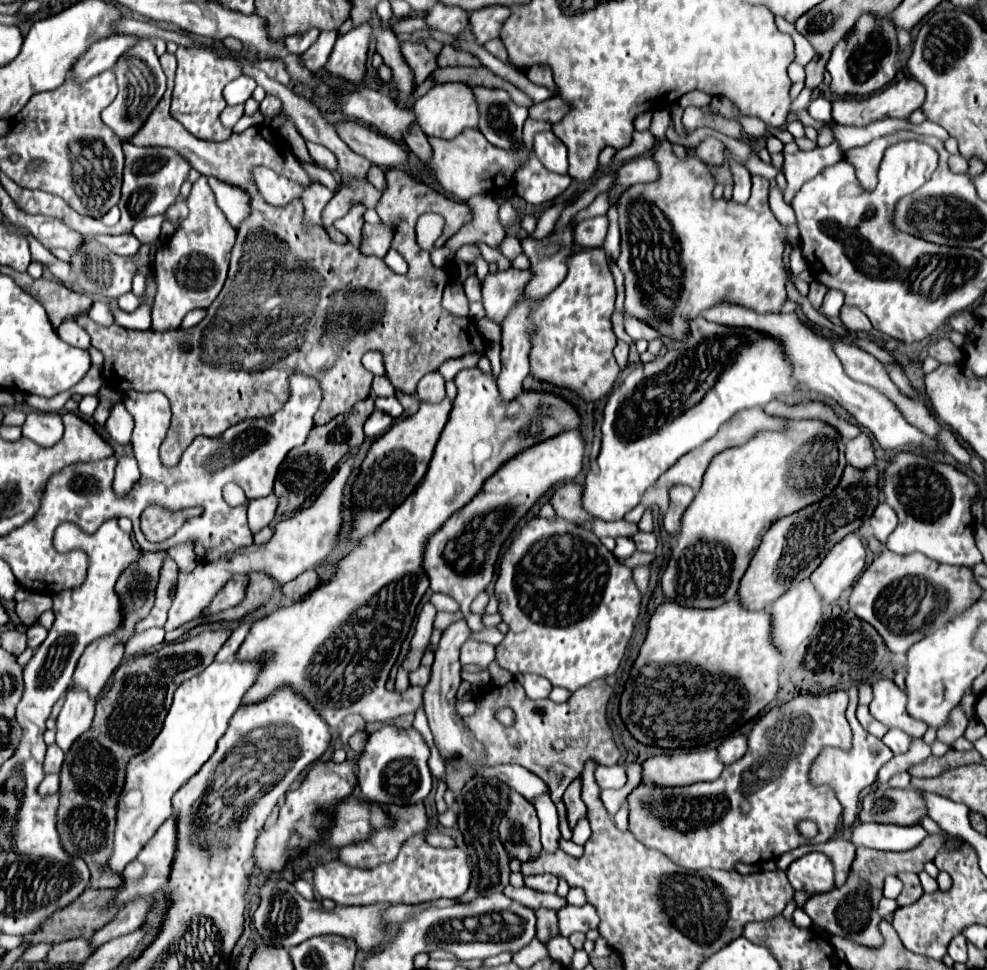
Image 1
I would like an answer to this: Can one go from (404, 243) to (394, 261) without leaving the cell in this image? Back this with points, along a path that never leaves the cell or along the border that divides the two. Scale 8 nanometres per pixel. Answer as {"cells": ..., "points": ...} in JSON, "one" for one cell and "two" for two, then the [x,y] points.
{"cells":"two","points":[[383,259],[387,269],[401,274],[408,272],[409,264],[407,258],[402,255],[401,250],[392,246]]}

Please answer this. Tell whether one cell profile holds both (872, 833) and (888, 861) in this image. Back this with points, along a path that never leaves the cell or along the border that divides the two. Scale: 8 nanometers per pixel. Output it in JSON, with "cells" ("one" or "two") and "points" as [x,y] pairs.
{"cells":"two","points":[[857,847],[863,846],[899,853],[907,852],[919,846],[924,841],[924,838],[929,835]]}

